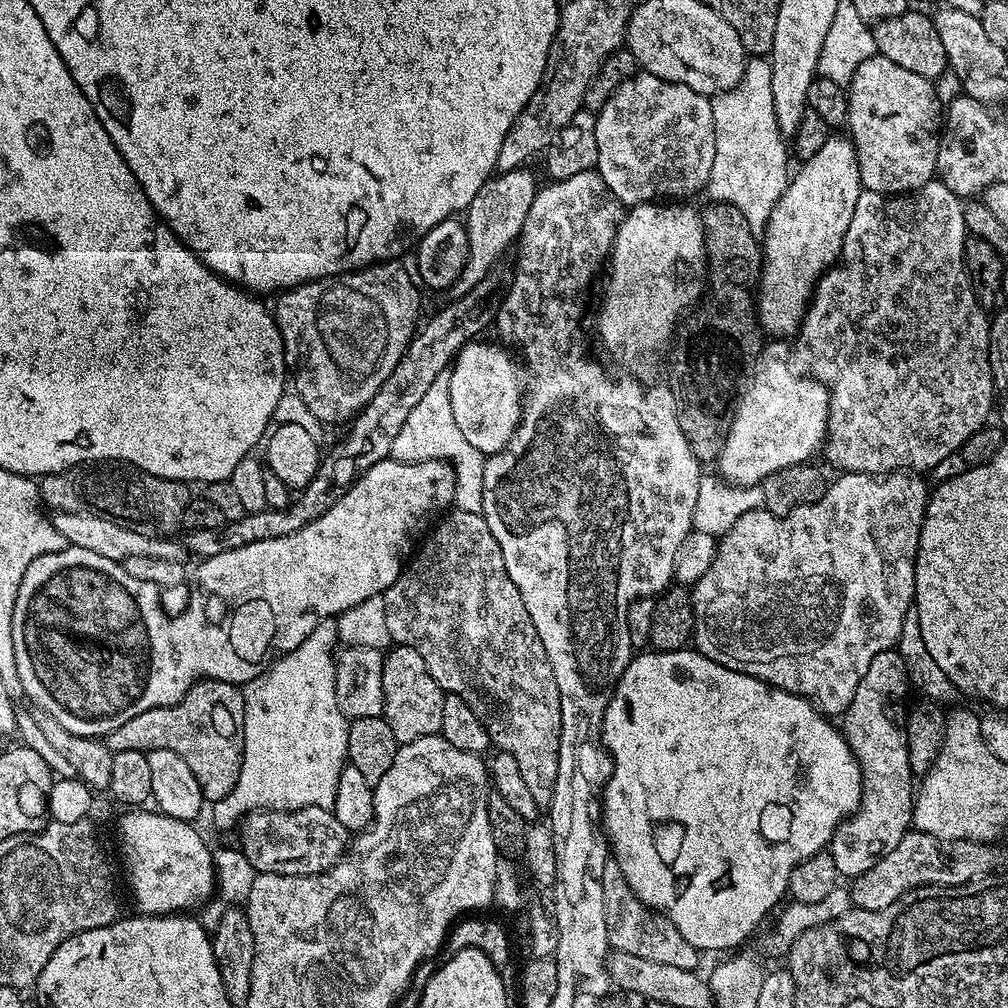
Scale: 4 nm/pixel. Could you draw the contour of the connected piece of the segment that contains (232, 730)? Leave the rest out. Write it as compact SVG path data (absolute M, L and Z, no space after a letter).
M197 680L177 704L146 710L138 714L138 718L130 718L130 722L103 737L102 743L112 753L122 750L149 753L154 748L170 750L190 766L205 801L221 800L234 790L242 770L244 693L237 685L221 680Z

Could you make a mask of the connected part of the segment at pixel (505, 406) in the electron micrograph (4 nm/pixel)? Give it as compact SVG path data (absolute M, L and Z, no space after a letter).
M469 342L460 349L446 379L450 390L450 410L454 410L454 422L458 422L462 438L487 458L502 451L516 433L524 409L524 388L517 357L499 343L480 343Z

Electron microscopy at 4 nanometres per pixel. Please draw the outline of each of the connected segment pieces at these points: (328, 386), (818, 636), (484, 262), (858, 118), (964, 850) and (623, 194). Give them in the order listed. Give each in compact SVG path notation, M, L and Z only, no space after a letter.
M388 262L383 266L361 268L358 272L344 272L341 276L313 280L310 284L299 284L275 297L274 315L282 334L284 355L287 363L296 367L294 390L302 402L310 406L310 414L314 414L321 425L328 426L335 420L348 422L355 418L374 398L374 394L384 387L386 378L390 378L394 366L398 366L408 349L408 341L417 331L421 319L421 289L413 273L409 269L408 273L398 265Z
M907 471L889 472L887 476L867 476L861 472L846 472L837 477L837 480L833 479L829 483L826 494L821 500L810 506L795 508L788 516L775 516L767 512L764 507L742 514L742 518L734 522L732 529L726 535L719 537L716 557L710 570L706 570L700 581L690 588L696 623L695 651L730 670L750 674L759 680L768 681L776 688L806 698L829 718L843 717L848 711L850 702L854 702L854 690L858 690L858 682L862 682L866 670L870 670L870 662L874 662L874 654L891 652L897 647L899 636L902 634L903 618L914 604L916 547L920 541L920 531L930 495L929 485L924 485L925 477L920 474L909 474Z
M523 167L500 172L486 181L478 194L474 194L474 202L470 202L466 210L468 257L463 274L450 289L453 297L465 296L470 289L478 286L482 278L493 275L495 268L492 267L499 262L500 255L519 241L526 214L530 214L530 202L534 202L538 191L538 183L528 171L527 167Z
M877 54L855 68L854 78L851 79L846 91L846 126L858 158L861 187L872 193L905 195L928 184L935 177L937 146L942 131L942 101L935 83Z
M909 830L890 850L886 858L882 858L866 874L855 877L850 884L850 895L855 907L862 910L886 910L890 902L894 902L904 892L912 888L925 886L953 886L970 883L980 877L987 877L997 871L996 852L993 845L979 840L951 841L952 852L944 853L941 841L930 834Z
M643 70L637 71L635 76L622 82L622 86L618 86L618 90L614 90L614 94L610 94L606 106L602 106L602 110L596 113L594 138L598 138L598 162L595 171L600 173L602 182L606 182L606 186L625 206L664 202L669 198L688 198L684 196L692 196L695 192L703 193L708 187L708 179L714 170L714 110L711 99L690 90L690 86L666 82L662 78Z

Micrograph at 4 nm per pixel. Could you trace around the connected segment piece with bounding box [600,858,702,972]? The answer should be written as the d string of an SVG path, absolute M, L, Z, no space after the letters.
M610 858L606 862L600 881L602 882L602 903L606 909L606 934L609 945L615 951L635 954L638 958L647 958L650 962L658 962L662 966L678 966L678 970L694 972L701 967L699 965L700 959L702 959L700 949L690 946L690 942L686 942L686 938L682 938L682 934L678 934L678 926L674 926L674 922L670 922L670 918L666 918L660 912L646 906L642 902L642 898L638 898L638 894L634 894L634 890L630 890L630 882L626 882L626 878L622 878L622 870L616 860Z

